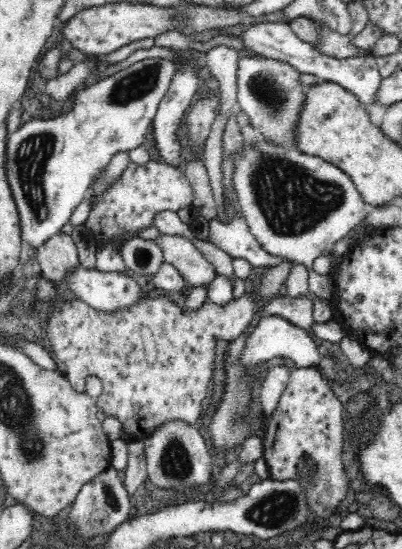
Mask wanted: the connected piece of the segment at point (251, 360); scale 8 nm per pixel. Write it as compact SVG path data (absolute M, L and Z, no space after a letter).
M280 315L266 316L260 320L248 337L244 362L252 367L274 357L285 357L292 359L297 368L317 366L320 361L320 353L311 334L310 330L294 325L290 320Z

